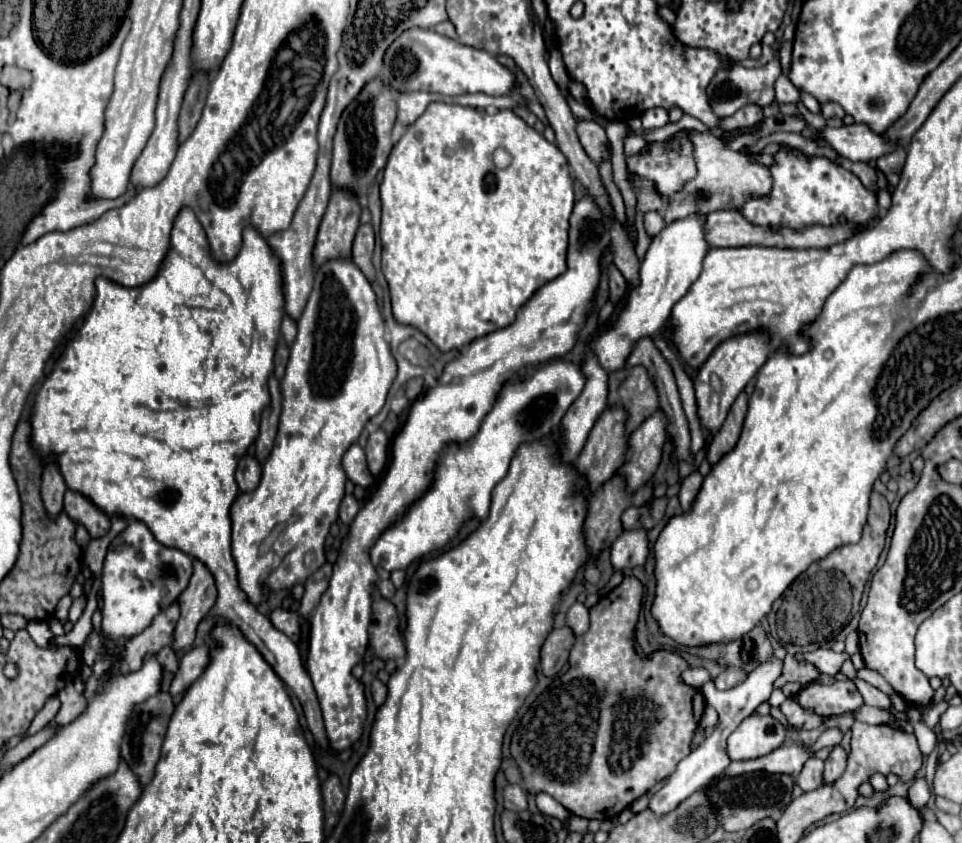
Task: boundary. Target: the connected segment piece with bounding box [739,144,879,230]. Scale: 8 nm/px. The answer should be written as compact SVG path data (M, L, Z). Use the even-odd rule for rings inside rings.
M781 144L781 148L773 154L775 164L769 166L773 188L763 196L749 196L739 208L753 226L829 226L829 222L837 222L837 218L845 216L849 222L865 222L865 218L879 218L877 194L867 190L861 180L833 164L825 156L807 156L799 148Z

